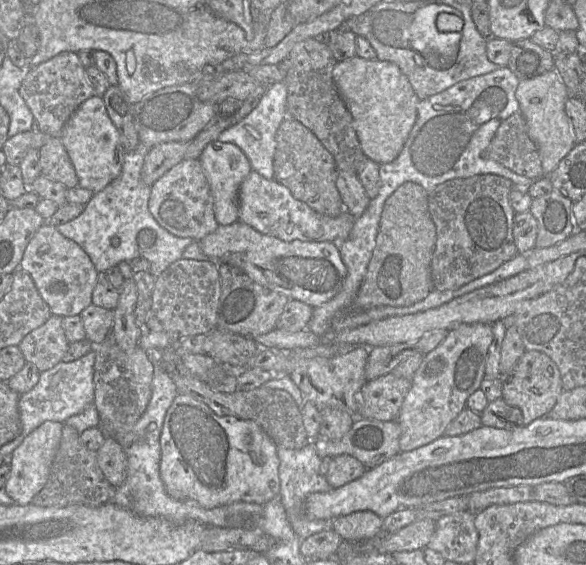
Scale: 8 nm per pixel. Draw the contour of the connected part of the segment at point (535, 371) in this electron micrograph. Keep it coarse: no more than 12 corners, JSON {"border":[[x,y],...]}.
{"border":[[526,351],[500,378],[522,424],[548,416],[563,392],[555,362]]}

